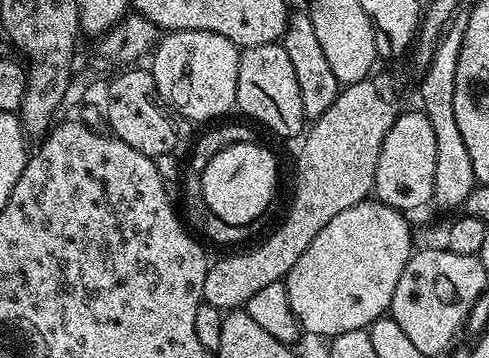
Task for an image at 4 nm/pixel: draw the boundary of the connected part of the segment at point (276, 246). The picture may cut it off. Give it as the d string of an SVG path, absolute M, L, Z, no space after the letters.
M370 74L356 84L348 84L339 93L339 97L325 110L323 116L314 121L315 124L306 129L302 137L303 145L299 148L299 157L295 160L295 197L291 200L291 209L287 217L279 224L279 229L268 240L260 242L256 248L248 252L239 253L235 250L232 256L223 256L219 261L212 263L205 274L203 298L209 306L217 306L224 310L239 310L258 294L264 286L283 280L293 270L297 258L309 250L309 242L321 234L322 228L331 219L337 218L341 210L349 210L349 206L357 206L362 200L372 195L375 186L375 171L377 158L381 154L381 146L385 134L389 134L389 126L399 117L401 105L399 96L395 93L395 84L387 76Z

